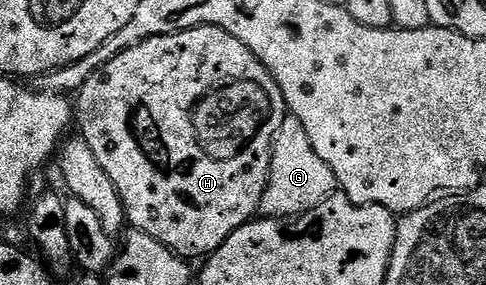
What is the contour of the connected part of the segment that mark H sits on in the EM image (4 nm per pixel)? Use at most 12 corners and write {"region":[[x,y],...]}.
{"region":[[198,25],[77,90],[127,225],[206,258],[259,213],[289,116]]}

